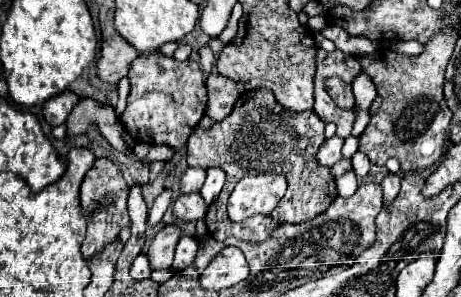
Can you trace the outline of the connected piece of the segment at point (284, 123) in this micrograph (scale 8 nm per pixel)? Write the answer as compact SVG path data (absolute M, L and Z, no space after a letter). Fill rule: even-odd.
M255 89L241 93L231 115L213 125L213 129L203 131L195 127L195 131L187 139L189 167L203 167L203 169L219 167L227 173L227 183L219 193L217 201L209 205L205 217L211 237L217 241L225 241L227 237L251 241L253 235L249 231L251 227L247 225L247 221L233 223L227 217L227 199L231 195L231 189L245 175L281 173L287 177L289 187L271 215L273 217L271 227L281 223L297 225L303 221L311 221L313 217L323 213L337 197L335 177L331 175L331 169L315 161L315 153L319 151L319 145L323 141L325 141L323 121L313 111L291 113L289 109L283 109L283 105L275 101L275 95L271 95L269 89Z

